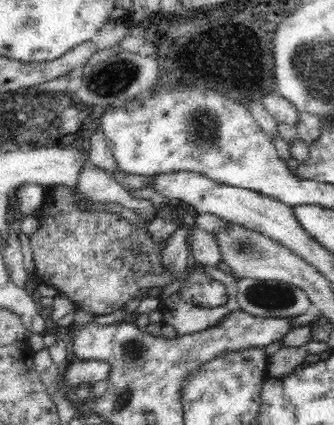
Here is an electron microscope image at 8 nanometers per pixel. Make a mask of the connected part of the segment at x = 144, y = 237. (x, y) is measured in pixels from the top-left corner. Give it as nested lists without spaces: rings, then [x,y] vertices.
[[[67,185],[48,186],[46,202],[41,206],[43,213],[39,220],[39,225],[37,230],[31,236],[28,236],[28,238],[30,238],[30,246],[32,246],[36,275],[39,277],[42,283],[50,287],[54,287],[58,291],[58,294],[66,295],[66,297],[68,297],[68,299],[70,299],[70,301],[72,301],[75,305],[78,305],[78,307],[81,307],[81,309],[84,311],[90,311],[90,313],[96,314],[97,316],[112,313],[117,309],[124,307],[128,301],[134,299],[135,297],[143,298],[146,295],[146,291],[148,291],[150,287],[159,287],[164,289],[167,285],[170,285],[170,283],[178,279],[183,281],[178,294],[180,294],[180,298],[184,299],[184,301],[208,309],[214,309],[226,303],[226,287],[220,281],[214,280],[203,273],[203,264],[195,263],[193,261],[193,264],[190,263],[188,267],[186,267],[186,271],[184,271],[184,273],[180,273],[180,275],[174,275],[173,273],[170,273],[165,267],[160,265],[160,261],[162,261],[160,254],[162,248],[167,242],[167,239],[163,242],[156,242],[156,240],[154,240],[154,238],[152,238],[152,236],[150,236],[148,233],[147,226],[149,225],[149,221],[144,221],[143,228],[137,228],[132,226],[132,224],[129,224],[124,218],[118,216],[118,214],[111,212],[90,212],[89,210],[80,210],[80,208],[78,208],[76,205],[78,201],[85,201],[87,203],[92,202],[88,202],[88,200],[86,200],[86,198],[80,194],[80,189],[76,188],[77,186],[68,187]]]

